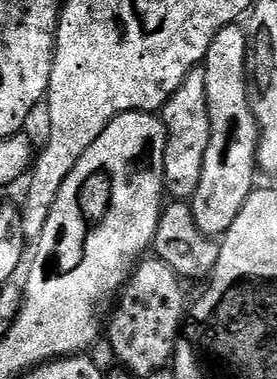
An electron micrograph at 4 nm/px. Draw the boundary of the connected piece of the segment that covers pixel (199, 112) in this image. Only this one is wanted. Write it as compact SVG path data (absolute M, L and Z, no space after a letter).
M198 66L186 74L179 90L175 90L175 94L171 94L165 104L163 119L167 130L165 190L170 197L185 202L197 192L199 178L203 174L207 142L211 142L211 118L207 110L207 74L204 67Z

